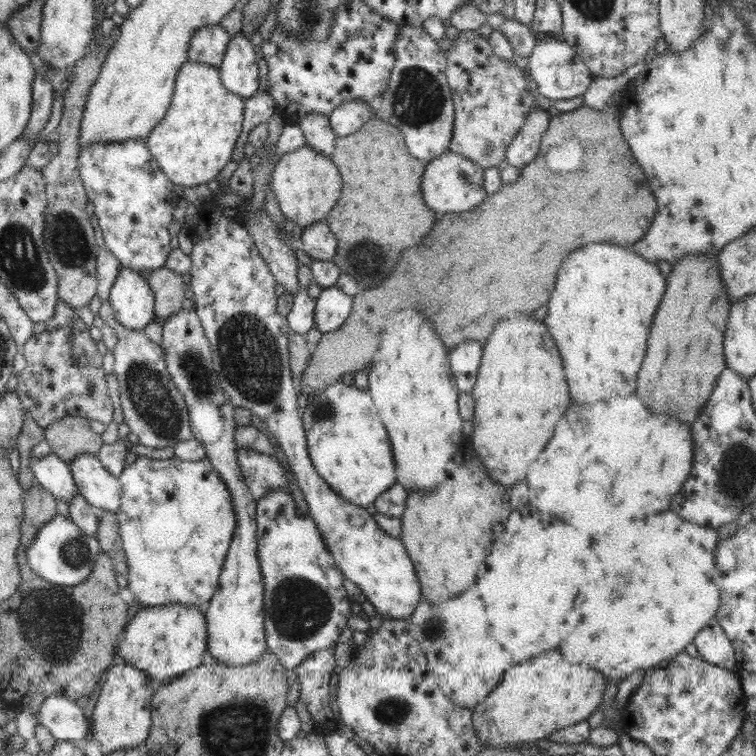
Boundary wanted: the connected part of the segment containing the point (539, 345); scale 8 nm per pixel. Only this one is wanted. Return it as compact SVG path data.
M532 314L502 319L482 344L483 351L477 381L471 395L475 416L472 422L472 449L480 454L486 474L498 484L510 486L525 480L529 468L554 435L557 422L564 419L571 404L568 384L556 343L543 321L532 319Z

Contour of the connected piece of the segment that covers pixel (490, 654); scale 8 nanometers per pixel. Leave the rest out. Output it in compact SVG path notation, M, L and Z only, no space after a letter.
M474 588L460 594L456 600L436 605L420 600L408 621L412 636L423 648L429 669L437 675L438 686L456 706L473 709L494 690L512 666L510 655L490 636L482 600Z

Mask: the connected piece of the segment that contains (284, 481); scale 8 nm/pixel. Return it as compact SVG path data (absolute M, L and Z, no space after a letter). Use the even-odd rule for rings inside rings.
M237 446L237 461L255 501L271 490L287 490L289 472L274 456Z

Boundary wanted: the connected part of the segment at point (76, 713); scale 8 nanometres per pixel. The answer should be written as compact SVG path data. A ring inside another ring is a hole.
M60 695L46 697L36 717L57 741L79 742L89 731L84 711L75 701Z

